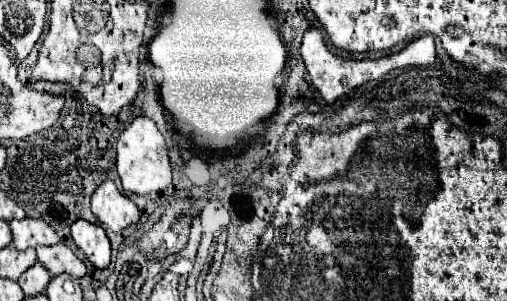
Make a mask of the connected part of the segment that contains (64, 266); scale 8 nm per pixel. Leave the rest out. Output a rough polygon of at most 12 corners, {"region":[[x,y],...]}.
{"region":[[39,245],[37,259],[51,277],[87,275],[85,263],[65,245]]}

